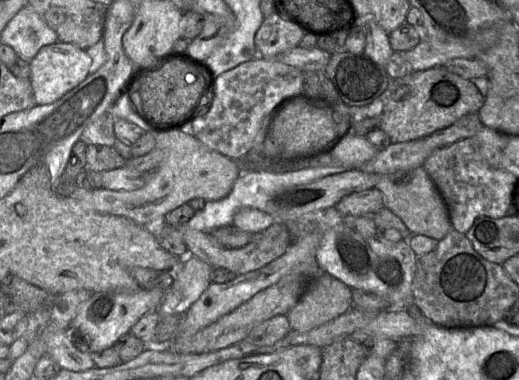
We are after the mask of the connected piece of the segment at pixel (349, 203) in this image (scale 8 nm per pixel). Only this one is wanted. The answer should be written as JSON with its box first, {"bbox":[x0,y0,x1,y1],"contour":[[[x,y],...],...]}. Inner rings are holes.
{"bbox":[336,188,384,217],"contour":[[[376,188],[354,192],[336,204],[342,216],[370,217],[384,207],[383,195]]]}

